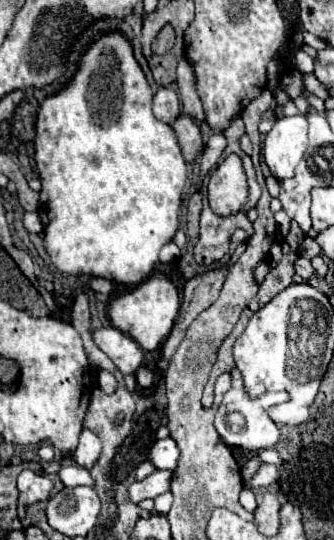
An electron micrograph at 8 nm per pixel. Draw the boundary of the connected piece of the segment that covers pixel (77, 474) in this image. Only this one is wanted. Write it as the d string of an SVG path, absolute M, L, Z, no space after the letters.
M63 465L63 469L59 471L61 481L67 487L79 487L79 485L87 485L87 487L95 487L95 479L91 477L91 473L85 467L79 465Z

